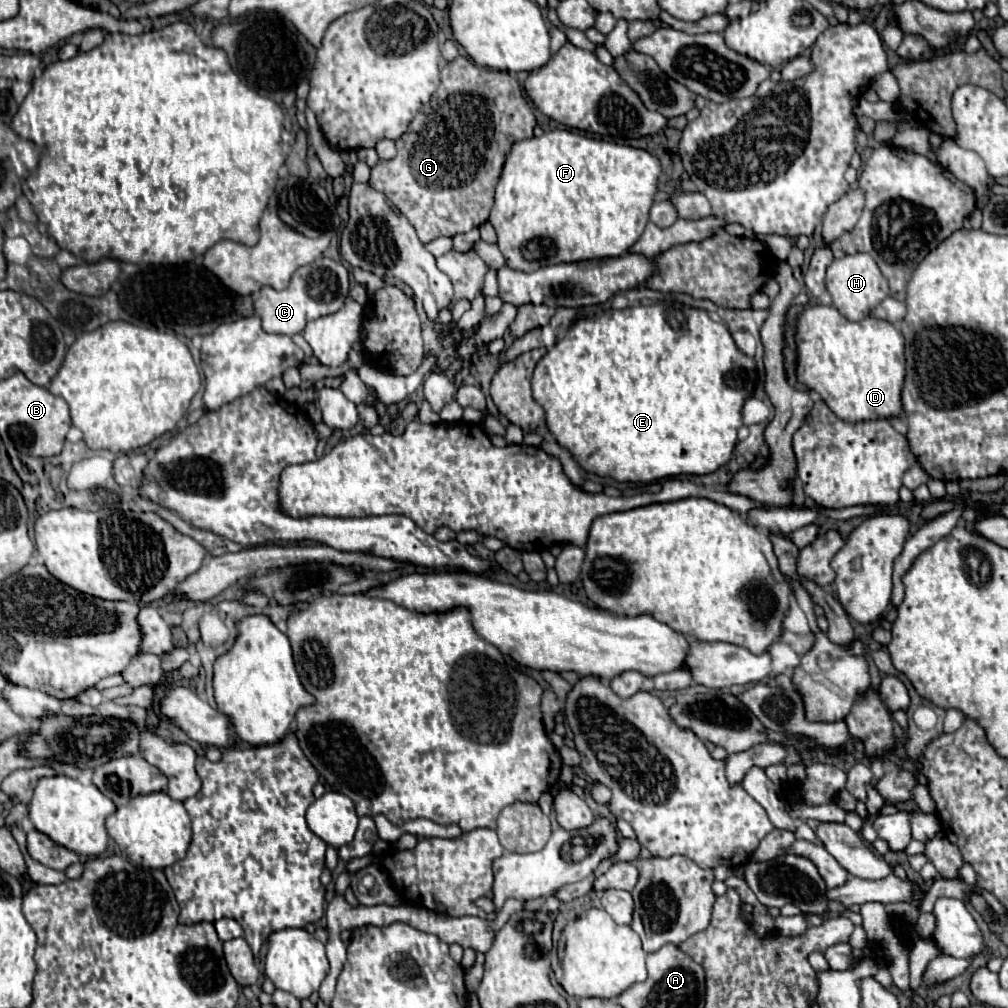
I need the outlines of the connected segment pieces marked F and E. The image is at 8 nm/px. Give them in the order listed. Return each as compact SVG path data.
M550 130L544 132L540 138L528 138L528 140L518 140L514 142L498 186L496 186L496 194L494 194L494 206L490 212L490 224L494 226L496 234L498 234L498 248L506 258L506 266L520 270L520 272L534 272L538 268L544 266L554 266L554 264L562 264L562 262L580 262L580 260L594 260L594 258L608 258L608 256L622 256L626 254L642 236L646 224L648 224L648 214L650 214L650 206L656 194L656 182L660 176L660 162L658 158L654 158L652 154L648 154L646 150L638 150L632 146L618 146L612 142L604 142L604 140L596 140L596 138L588 138L584 134L576 134L570 130Z
M662 302L654 306L630 306L624 310L610 310L610 312L606 310L602 314L576 320L566 332L566 336L560 342L556 342L556 346L546 356L540 358L532 378L534 400L542 404L546 412L546 424L550 432L556 436L558 444L566 448L574 456L578 466L584 468L586 472L598 474L602 478L612 478L618 482L654 482L680 474L710 474L720 466L728 464L736 446L738 428L742 426L742 416L740 416L742 404L746 398L754 394L754 388L756 388L754 358L748 358L736 348L730 330L722 322L710 320L710 316L704 310L686 308L676 302Z

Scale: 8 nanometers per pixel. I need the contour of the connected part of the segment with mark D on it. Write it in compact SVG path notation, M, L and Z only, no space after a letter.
M806 306L796 318L796 378L818 392L842 420L860 422L900 416L900 390L906 374L904 338L886 320L846 320L834 306Z

